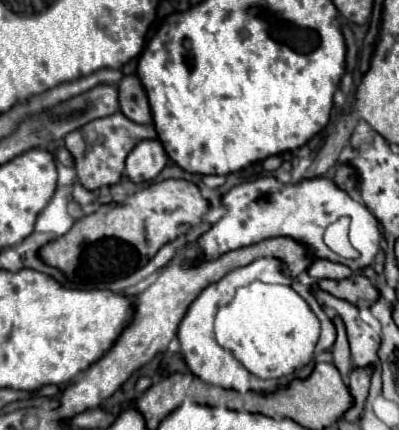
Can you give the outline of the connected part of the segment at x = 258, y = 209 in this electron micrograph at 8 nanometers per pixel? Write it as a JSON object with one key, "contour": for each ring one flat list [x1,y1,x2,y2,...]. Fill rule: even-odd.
{"contour":[[262,176,258,180,242,182,230,188,222,196,222,206,224,206,224,216,216,224,212,224,202,236,198,236,194,242,186,244,184,248,186,260,200,262,198,256,202,256,202,260,214,260,226,252,252,246,266,238,278,238,278,236,296,240,306,248,306,252,312,258,338,260,350,266,352,270,372,264,374,256,380,250,380,230,374,214,366,208,364,202,360,202,358,198,352,198,346,190,338,188,332,180,324,176,302,178,294,184,282,184,276,176],[342,216,350,218,350,242,360,252,356,260,340,258,338,254,328,250,328,246,322,242,326,226,336,222]]}

